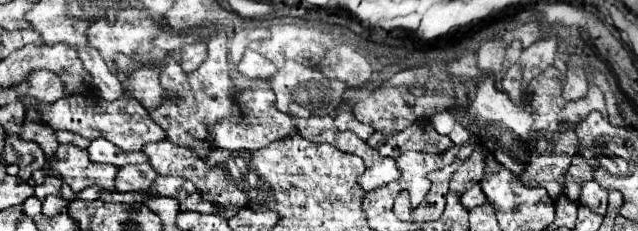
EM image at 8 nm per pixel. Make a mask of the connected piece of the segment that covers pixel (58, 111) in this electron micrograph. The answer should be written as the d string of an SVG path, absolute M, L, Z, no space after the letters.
M123 93L115 101L105 101L105 99L93 97L93 95L89 95L89 97L83 97L83 95L61 97L53 105L45 105L41 109L41 117L53 131L69 131L69 133L77 133L85 139L103 137L103 139L111 141L113 145L117 145L125 153L141 151L143 145L163 139L161 127L157 127L153 123L147 109L137 99L127 97L127 93Z

